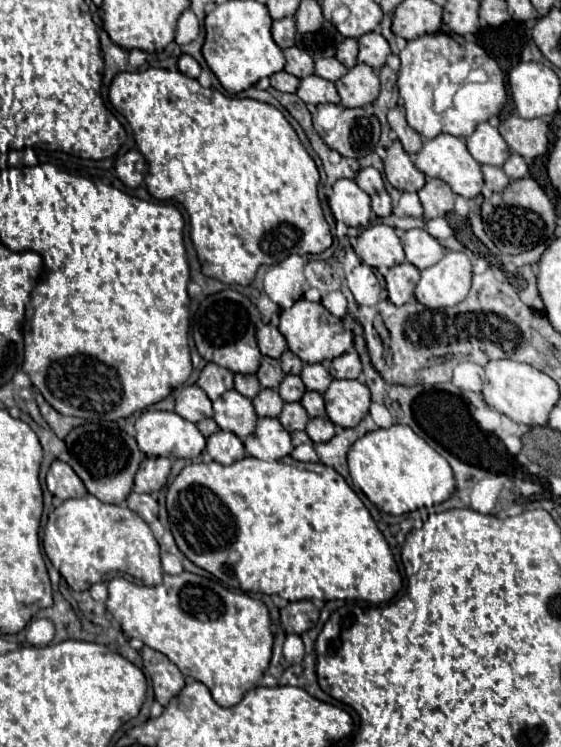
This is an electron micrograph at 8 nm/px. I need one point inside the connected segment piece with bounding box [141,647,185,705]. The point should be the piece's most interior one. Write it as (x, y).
(167, 680)

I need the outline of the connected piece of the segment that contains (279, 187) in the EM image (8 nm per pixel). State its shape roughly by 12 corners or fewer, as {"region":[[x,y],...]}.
{"region":[[181,71],[119,73],[149,193],[207,277],[333,237],[285,115]]}

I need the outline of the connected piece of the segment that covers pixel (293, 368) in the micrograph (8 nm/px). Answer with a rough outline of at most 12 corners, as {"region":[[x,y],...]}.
{"region":[[289,349],[281,355],[285,373],[299,375],[303,361]]}

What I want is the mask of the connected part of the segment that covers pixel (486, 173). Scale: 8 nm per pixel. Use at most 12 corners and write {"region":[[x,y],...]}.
{"region":[[481,165],[485,185],[503,191],[509,177],[501,167]]}

